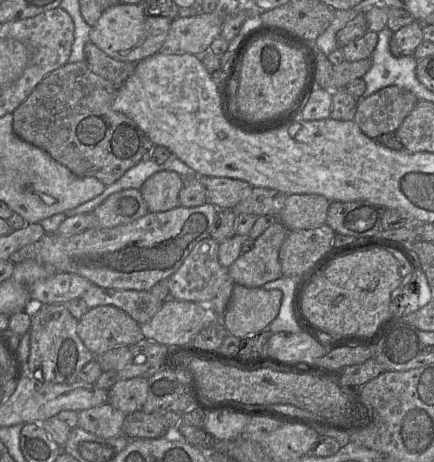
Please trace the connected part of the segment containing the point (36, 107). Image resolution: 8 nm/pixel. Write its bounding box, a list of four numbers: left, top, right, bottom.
[13,61,147,186]

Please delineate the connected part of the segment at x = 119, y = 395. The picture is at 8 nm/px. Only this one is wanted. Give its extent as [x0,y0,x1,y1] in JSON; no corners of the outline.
[108,378,147,415]

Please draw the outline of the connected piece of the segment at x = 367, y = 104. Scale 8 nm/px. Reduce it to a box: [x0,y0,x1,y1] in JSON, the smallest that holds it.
[353,86,418,139]

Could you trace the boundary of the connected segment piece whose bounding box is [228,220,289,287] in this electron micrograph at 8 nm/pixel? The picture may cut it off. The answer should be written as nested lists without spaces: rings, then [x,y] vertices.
[[[277,220],[255,239],[251,250],[228,267],[235,284],[245,287],[262,287],[265,283],[283,276],[279,250],[289,230]]]

